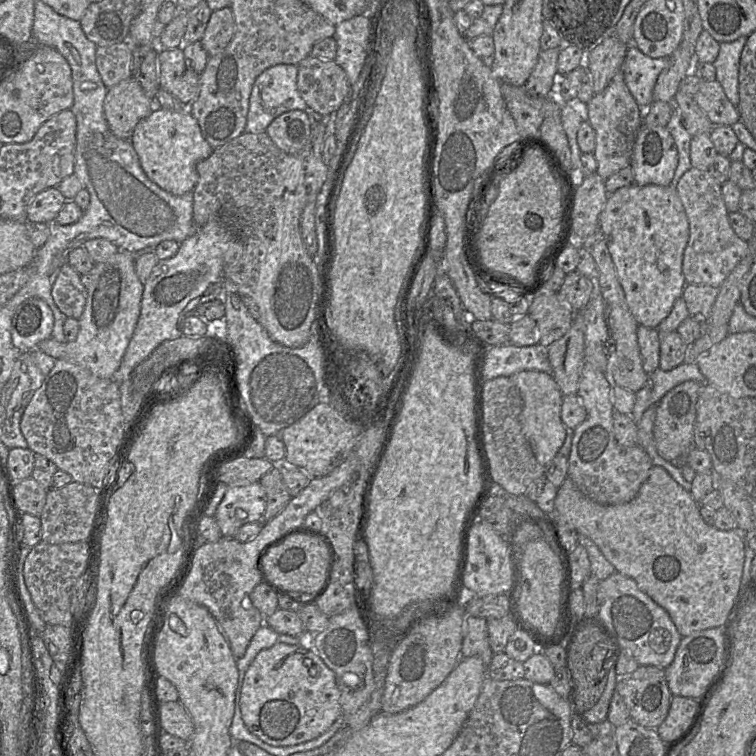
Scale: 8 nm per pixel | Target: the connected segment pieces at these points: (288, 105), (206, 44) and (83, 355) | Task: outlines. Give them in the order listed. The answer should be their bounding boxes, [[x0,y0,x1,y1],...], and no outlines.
[[245,64,307,132],[201,7,235,57],[35,250,144,379]]

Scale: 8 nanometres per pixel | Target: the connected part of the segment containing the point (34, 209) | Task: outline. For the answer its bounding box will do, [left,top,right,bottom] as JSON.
[26,187,66,223]

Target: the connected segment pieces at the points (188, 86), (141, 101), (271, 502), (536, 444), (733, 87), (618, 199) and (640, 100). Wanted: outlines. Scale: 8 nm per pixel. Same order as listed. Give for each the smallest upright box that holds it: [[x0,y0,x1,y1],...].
[[157,48,200,106],[103,76,155,140],[259,466,292,522],[509,370,567,466],[712,36,746,107],[599,183,689,328],[622,44,668,110]]

